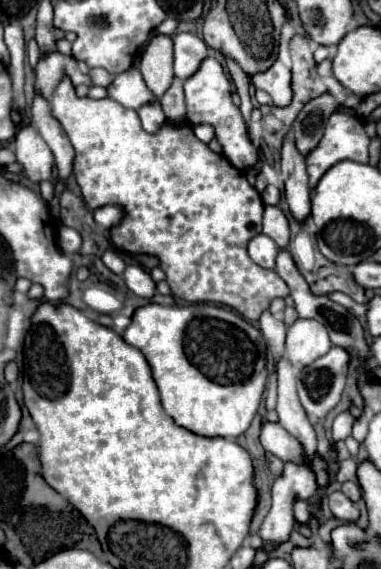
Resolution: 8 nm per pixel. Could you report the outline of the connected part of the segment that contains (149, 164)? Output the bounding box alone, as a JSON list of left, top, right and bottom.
[51,78,289,320]

